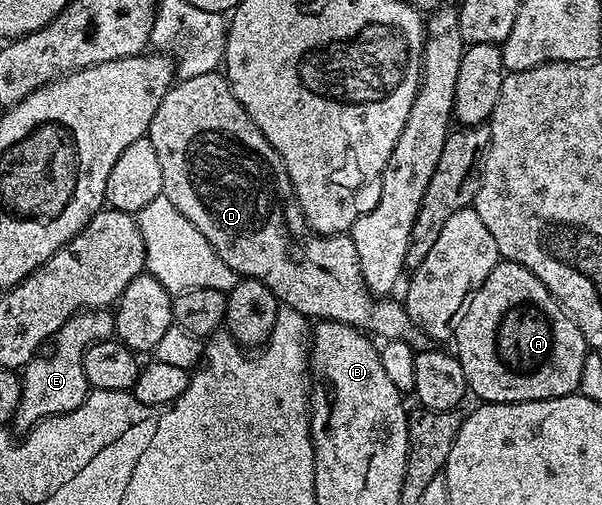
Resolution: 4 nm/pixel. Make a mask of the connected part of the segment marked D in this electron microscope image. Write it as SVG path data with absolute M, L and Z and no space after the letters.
M213 71L201 74L200 77L191 77L188 80L180 79L177 86L172 86L165 94L165 98L161 98L161 106L157 110L157 114L153 114L153 122L149 126L147 136L153 142L153 150L157 150L157 158L161 161L163 195L167 196L177 211L208 239L209 245L220 256L222 262L237 272L240 277L259 280L265 286L269 286L269 290L273 290L273 294L279 299L280 305L297 310L302 316L314 318L316 321L337 320L342 324L350 324L352 328L374 334L380 341L400 340L416 350L427 350L432 347L431 337L412 322L406 307L400 301L398 304L395 298L372 296L371 291L367 289L361 278L361 262L357 262L357 246L351 241L350 235L320 236L307 227L303 213L299 210L299 200L295 197L295 191L291 185L287 167L283 164L283 159L277 154L277 150L273 150L273 146L265 138L265 134L261 134L261 130L257 130L257 126L251 121L249 114L241 106L241 102L237 102L226 75Z

